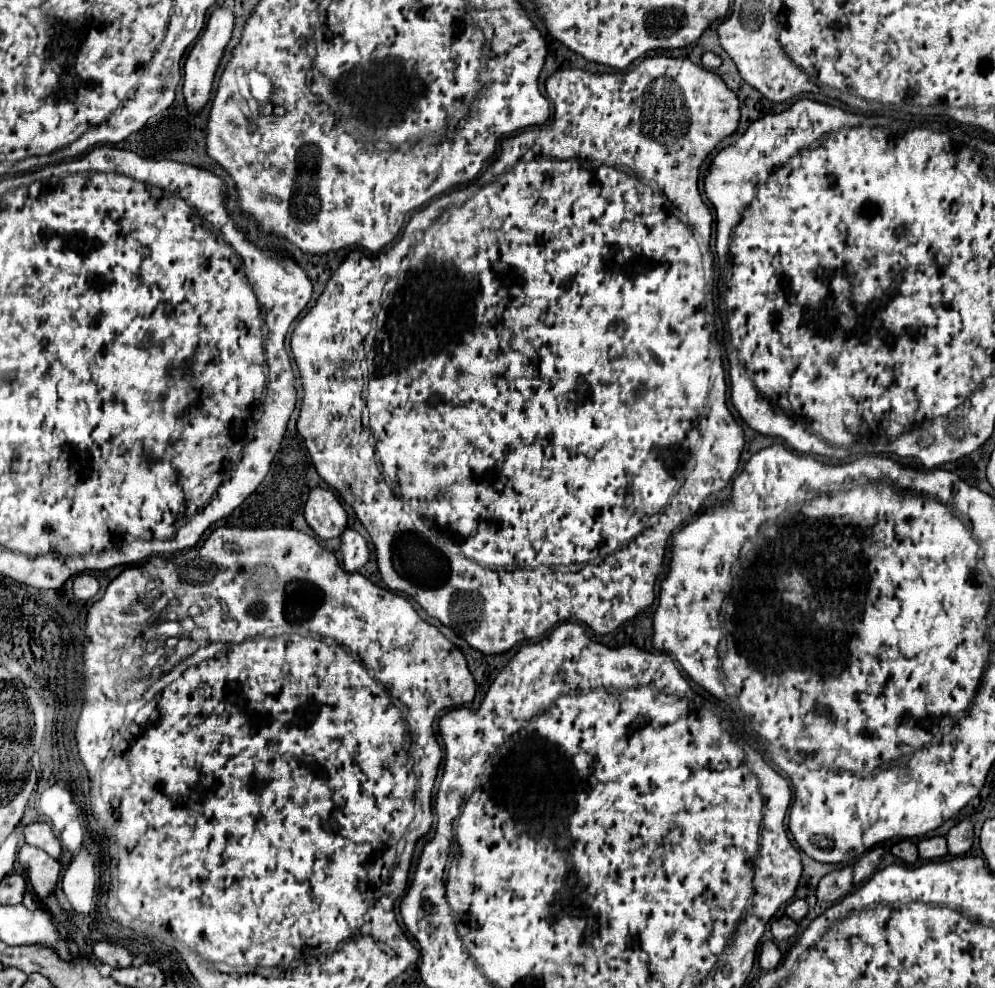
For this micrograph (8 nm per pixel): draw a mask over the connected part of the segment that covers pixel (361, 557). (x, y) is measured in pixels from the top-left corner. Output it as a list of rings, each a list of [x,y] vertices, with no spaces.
[[[347,528],[347,530],[343,532],[339,552],[341,552],[341,556],[343,556],[343,566],[345,566],[347,572],[355,572],[355,570],[361,568],[361,566],[367,562],[367,558],[369,558],[369,548],[367,548],[365,538],[363,538],[359,532],[351,530],[351,528]]]

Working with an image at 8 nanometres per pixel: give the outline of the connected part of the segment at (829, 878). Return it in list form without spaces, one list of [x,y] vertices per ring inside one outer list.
[[[845,866],[845,868],[833,870],[827,876],[823,876],[817,886],[817,898],[825,902],[837,902],[843,896],[847,896],[853,888],[851,874],[853,874],[853,868]]]

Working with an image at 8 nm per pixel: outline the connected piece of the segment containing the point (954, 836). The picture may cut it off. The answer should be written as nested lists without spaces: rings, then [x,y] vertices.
[[[969,820],[959,822],[947,832],[947,850],[951,856],[965,854],[973,844],[973,824]]]

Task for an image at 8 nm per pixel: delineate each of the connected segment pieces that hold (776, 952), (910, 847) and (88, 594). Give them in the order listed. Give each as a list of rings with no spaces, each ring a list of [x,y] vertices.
[[[763,942],[759,952],[759,966],[763,970],[775,970],[781,964],[781,950],[775,942]]]
[[[899,840],[891,846],[891,854],[907,864],[913,864],[917,860],[917,846],[911,840]]]
[[[79,574],[73,580],[73,592],[75,592],[75,596],[79,600],[89,600],[89,598],[93,598],[99,592],[99,582],[91,574]]]

